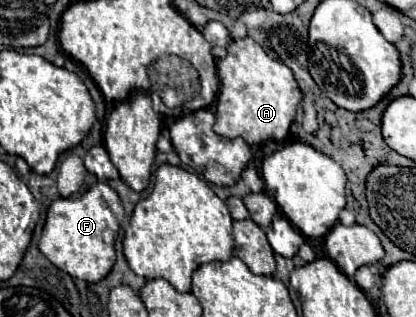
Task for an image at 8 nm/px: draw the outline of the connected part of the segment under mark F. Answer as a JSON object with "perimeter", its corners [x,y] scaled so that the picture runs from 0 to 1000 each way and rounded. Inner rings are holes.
{"perimeter":[[[224,580],[190,625],[142,625],[113,669],[113,700],[94,757],[94,789],[142,852],[204,890],[248,883],[276,833],[276,751],[298,653],[262,580]]]}

